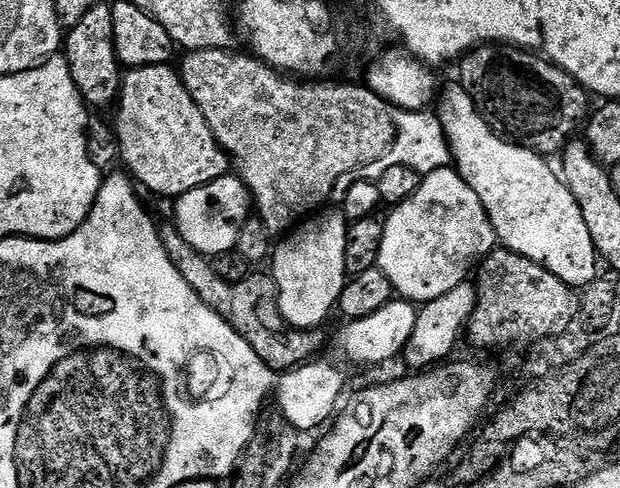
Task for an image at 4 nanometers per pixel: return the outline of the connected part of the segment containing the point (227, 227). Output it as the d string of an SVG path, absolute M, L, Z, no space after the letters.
M235 175L197 187L178 197L174 205L173 224L185 243L211 259L218 257L220 253L232 252L238 246L243 225L253 213L253 202L247 186Z

